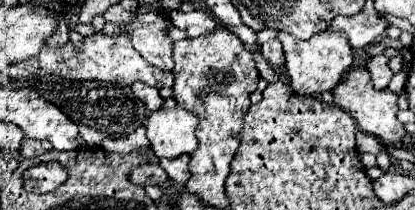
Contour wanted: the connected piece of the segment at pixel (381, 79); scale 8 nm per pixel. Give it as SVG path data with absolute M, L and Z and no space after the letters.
M374 55L374 57L370 57L370 61L364 65L368 71L370 71L370 75L372 75L372 83L374 83L374 87L376 89L386 89L388 87L388 83L390 83L390 79L392 79L392 71L390 71L390 67L388 67L388 57L386 55Z

